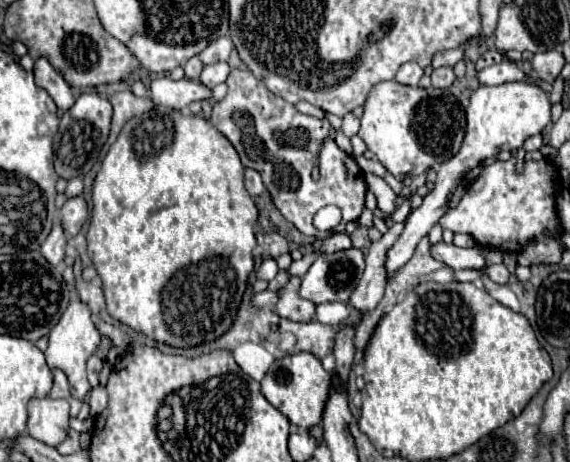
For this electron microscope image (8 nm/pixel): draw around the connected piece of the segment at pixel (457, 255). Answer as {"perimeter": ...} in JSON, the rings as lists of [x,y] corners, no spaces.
{"perimeter":[[[439,243],[431,247],[431,255],[455,271],[457,269],[485,269],[485,253],[479,247],[461,249],[457,245]]]}

